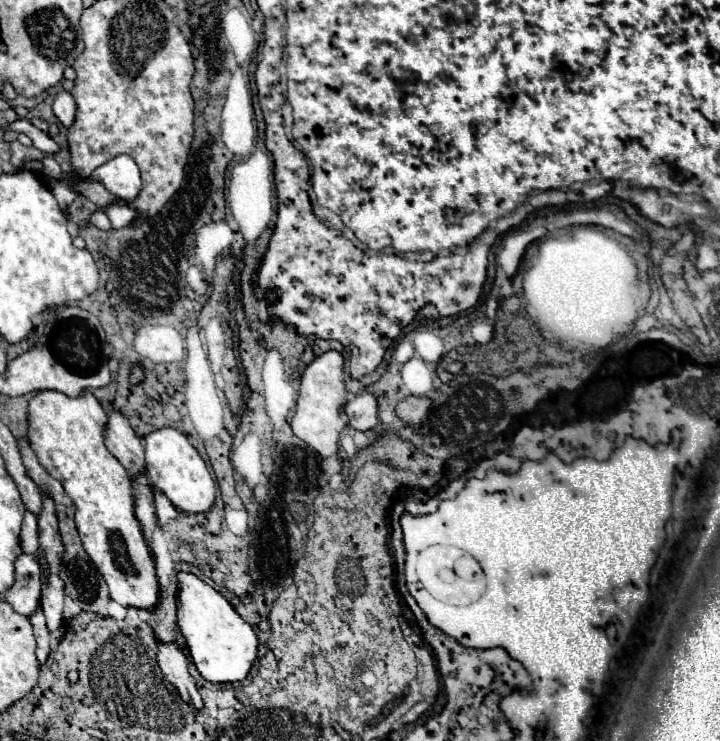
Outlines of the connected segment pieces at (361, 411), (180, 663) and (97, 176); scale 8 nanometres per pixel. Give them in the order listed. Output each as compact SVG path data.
M371 392L357 394L345 404L345 414L349 416L349 426L355 430L373 430L377 426L377 398Z
M159 644L157 660L159 660L159 666L163 670L163 676L179 690L179 696L193 710L201 710L203 700L201 700L201 694L195 686L195 680L189 674L187 658L185 658L183 650L177 644Z
M115 156L113 160L95 168L87 178L87 182L101 182L115 196L123 196L125 202L131 202L141 192L141 174L139 166L131 156Z

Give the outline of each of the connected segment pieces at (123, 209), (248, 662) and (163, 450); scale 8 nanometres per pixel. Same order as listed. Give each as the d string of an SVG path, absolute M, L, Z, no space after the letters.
M111 205L102 210L109 218L112 228L119 229L129 225L137 218L137 210L131 206Z
M179 572L177 580L177 628L185 638L185 646L191 654L197 672L213 684L245 680L257 658L255 630L215 588L199 580L195 574Z
M159 428L145 436L145 462L147 476L155 490L161 490L169 502L183 512L207 512L215 500L215 482L207 470L207 464L193 448L189 438L177 428Z

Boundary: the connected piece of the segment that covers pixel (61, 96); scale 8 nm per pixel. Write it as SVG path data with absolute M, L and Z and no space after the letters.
M61 90L61 92L55 96L53 112L55 112L55 116L59 118L59 122L61 122L65 128L69 128L69 126L73 124L73 120L75 120L75 110L77 110L77 106L75 106L73 96L71 96L69 92Z

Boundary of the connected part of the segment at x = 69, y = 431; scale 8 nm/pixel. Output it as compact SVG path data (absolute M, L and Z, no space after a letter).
M43 390L29 402L29 444L33 444L41 466L63 484L75 502L83 548L107 582L111 598L121 606L153 610L159 604L155 556L133 516L133 484L105 446L105 426L107 416L91 392L67 398L61 392Z

